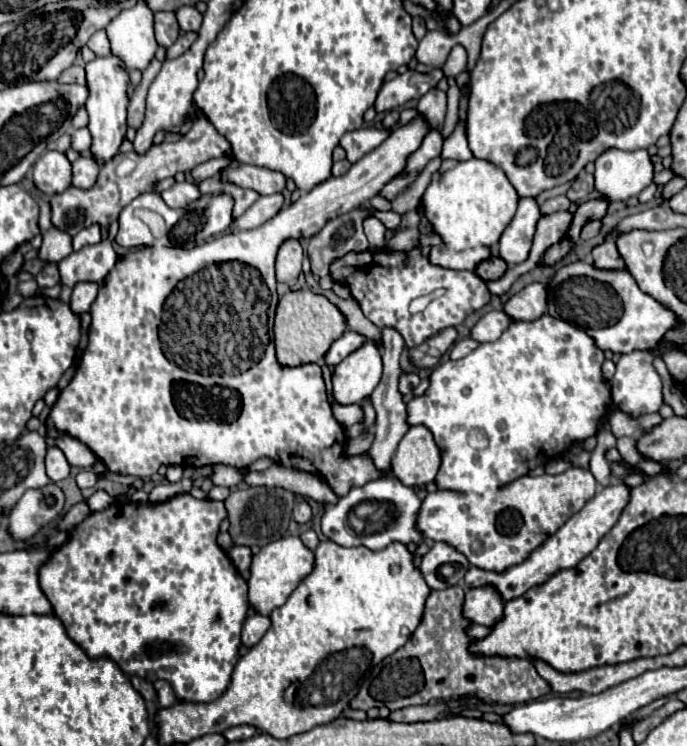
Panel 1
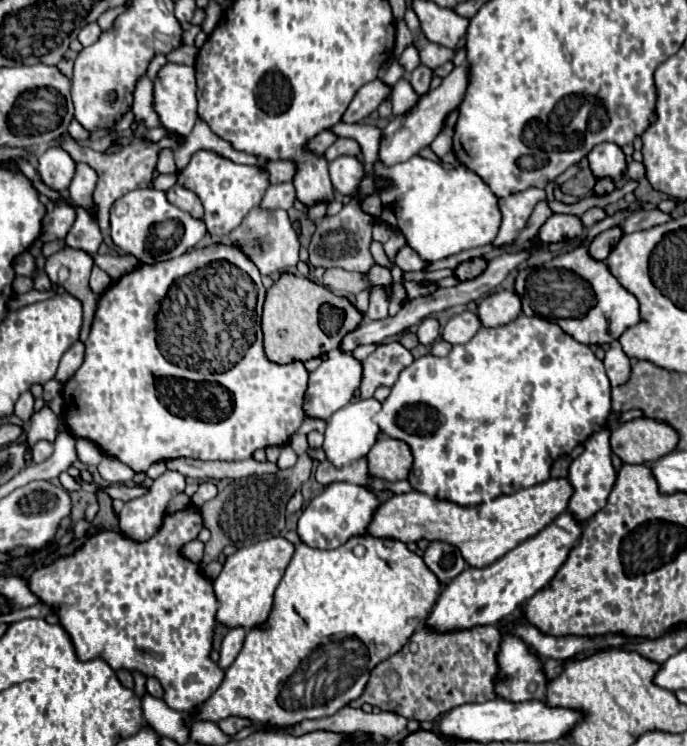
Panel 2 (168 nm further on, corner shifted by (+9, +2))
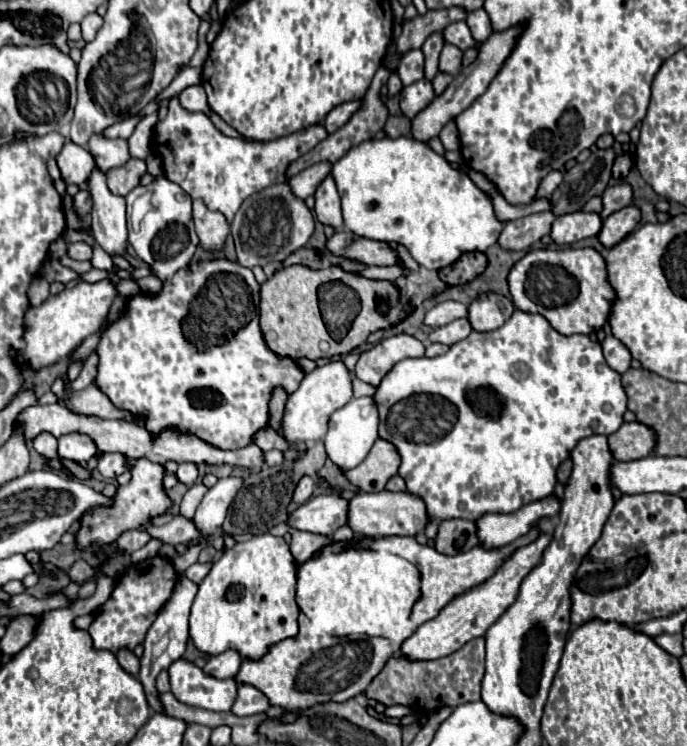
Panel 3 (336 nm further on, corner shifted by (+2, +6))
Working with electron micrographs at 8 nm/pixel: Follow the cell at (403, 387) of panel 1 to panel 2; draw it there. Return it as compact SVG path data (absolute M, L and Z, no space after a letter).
M388 341L378 345L378 349L362 361L364 365L364 379L360 385L360 397L368 399L376 391L376 387L386 385L392 387L398 381L398 375L414 361L412 353L404 349L396 341Z

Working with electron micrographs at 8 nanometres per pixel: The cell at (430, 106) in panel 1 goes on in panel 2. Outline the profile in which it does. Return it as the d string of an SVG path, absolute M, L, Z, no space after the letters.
M420 65L420 67L416 67L416 69L412 71L412 75L410 75L410 85L414 87L414 91L416 91L418 95L426 95L426 93L430 91L430 79L432 79L432 69Z

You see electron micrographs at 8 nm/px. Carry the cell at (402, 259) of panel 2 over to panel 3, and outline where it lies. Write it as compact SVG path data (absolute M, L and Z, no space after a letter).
M335 231L327 239L325 249L335 257L353 259L365 265L397 265L397 253L387 243L357 237L351 235L351 231Z

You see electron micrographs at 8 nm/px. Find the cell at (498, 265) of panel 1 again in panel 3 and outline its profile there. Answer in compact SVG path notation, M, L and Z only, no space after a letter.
M481 251L463 253L453 265L439 269L439 279L447 285L463 285L479 277L487 267L487 257Z

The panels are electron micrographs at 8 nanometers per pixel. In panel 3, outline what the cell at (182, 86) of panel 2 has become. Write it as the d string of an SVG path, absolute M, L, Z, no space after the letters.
M201 85L187 87L187 89L179 95L179 101L181 101L181 105L183 105L187 111L205 111L205 109L207 109L207 95L205 95L205 91L203 91Z

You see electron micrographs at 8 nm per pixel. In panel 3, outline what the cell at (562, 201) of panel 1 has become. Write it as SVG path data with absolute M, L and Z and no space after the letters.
M551 211L533 213L515 221L507 221L501 231L499 243L503 249L527 251L533 243L541 241L541 237L551 233L553 221L555 221L555 215L551 215Z

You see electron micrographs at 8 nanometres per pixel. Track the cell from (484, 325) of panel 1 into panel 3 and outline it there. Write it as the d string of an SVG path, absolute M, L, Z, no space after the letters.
M457 319L445 327L439 327L439 329L433 329L429 333L429 341L433 343L443 343L443 345L453 345L461 339L465 339L467 335L471 333L471 327L467 323L467 319Z

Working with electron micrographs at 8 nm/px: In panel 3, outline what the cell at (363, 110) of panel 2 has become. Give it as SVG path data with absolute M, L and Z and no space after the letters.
M349 101L349 103L341 103L335 109L331 109L323 121L327 133L337 131L339 127L343 127L343 123L347 123L347 119L355 113L355 107L359 107L359 101Z

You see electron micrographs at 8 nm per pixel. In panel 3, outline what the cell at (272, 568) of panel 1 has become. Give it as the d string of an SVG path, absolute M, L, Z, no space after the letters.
M257 535L227 549L199 583L191 605L189 639L205 655L235 649L241 659L261 659L273 643L299 633L295 603L295 559L283 537Z

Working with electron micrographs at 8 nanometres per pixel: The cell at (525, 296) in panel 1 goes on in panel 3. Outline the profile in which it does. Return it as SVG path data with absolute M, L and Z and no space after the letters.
M485 293L469 305L469 325L473 331L495 331L499 329L511 315L515 307L509 299L497 293Z

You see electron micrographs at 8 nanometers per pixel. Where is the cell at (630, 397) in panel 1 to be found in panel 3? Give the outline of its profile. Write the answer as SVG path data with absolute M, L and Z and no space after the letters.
M607 335L603 341L601 341L601 347L603 347L603 355L605 355L605 361L607 365L617 371L617 373L623 373L629 369L631 365L631 353L627 351L627 347L615 339L613 335Z

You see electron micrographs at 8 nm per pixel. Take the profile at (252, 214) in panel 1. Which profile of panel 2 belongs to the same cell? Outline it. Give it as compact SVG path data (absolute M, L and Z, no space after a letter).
M278 183L270 185L260 201L260 209L272 211L272 209L290 209L296 199L292 183Z

